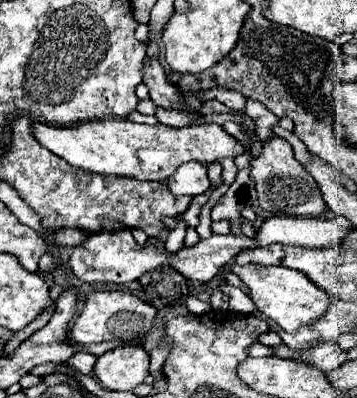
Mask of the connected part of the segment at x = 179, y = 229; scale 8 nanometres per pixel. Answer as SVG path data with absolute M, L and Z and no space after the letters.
M177 216L175 220L177 220L177 226L175 226L175 230L169 232L167 242L165 242L165 248L169 252L177 252L183 246L183 238L185 238L185 230L187 230L187 224L181 220L181 216Z

